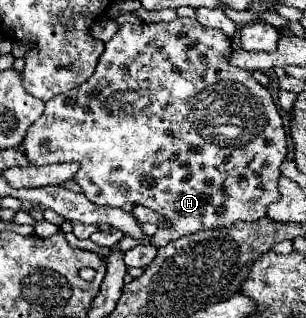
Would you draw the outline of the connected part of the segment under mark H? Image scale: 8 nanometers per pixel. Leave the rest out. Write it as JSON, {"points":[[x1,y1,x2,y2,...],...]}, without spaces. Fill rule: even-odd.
{"points":[[176,17,174,21,168,21,168,23,140,23,140,25,124,23,118,29,118,33,106,43,106,49,100,55,94,75,84,85,70,89,68,93,60,93,52,97,46,103,44,113,30,125,28,133,24,135,24,143,22,143,28,163,42,167,42,165,52,165,52,163,62,163,62,161,76,161,80,163,80,169,74,181,82,187,82,193,88,197,88,201,96,205,110,205,110,207,122,207,124,203,134,203,134,205,140,203,140,205,154,209,168,223,168,227,158,228,152,237,152,245,155,247,163,247,172,239,180,239,184,235,192,235,198,231,226,229,226,227,232,227,236,221,256,221,260,217,266,217,268,205,280,199,278,179,280,179,280,165,288,153,286,133,282,127,282,117,274,105,270,91,262,87,252,77,250,71,236,69,228,61,228,55,232,55,232,51,234,51,232,37,228,37,226,33,220,33,220,29,208,29,200,25,198,19]]}

